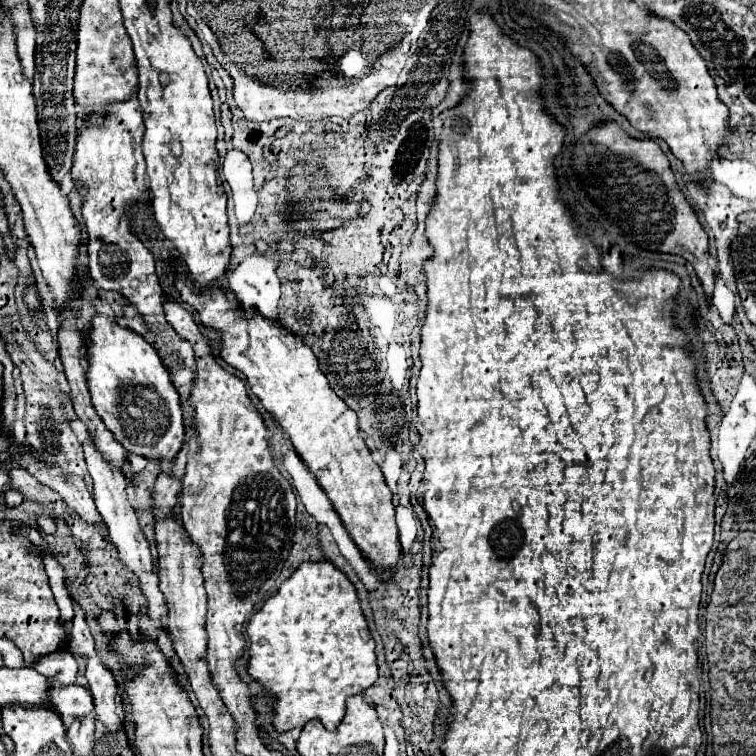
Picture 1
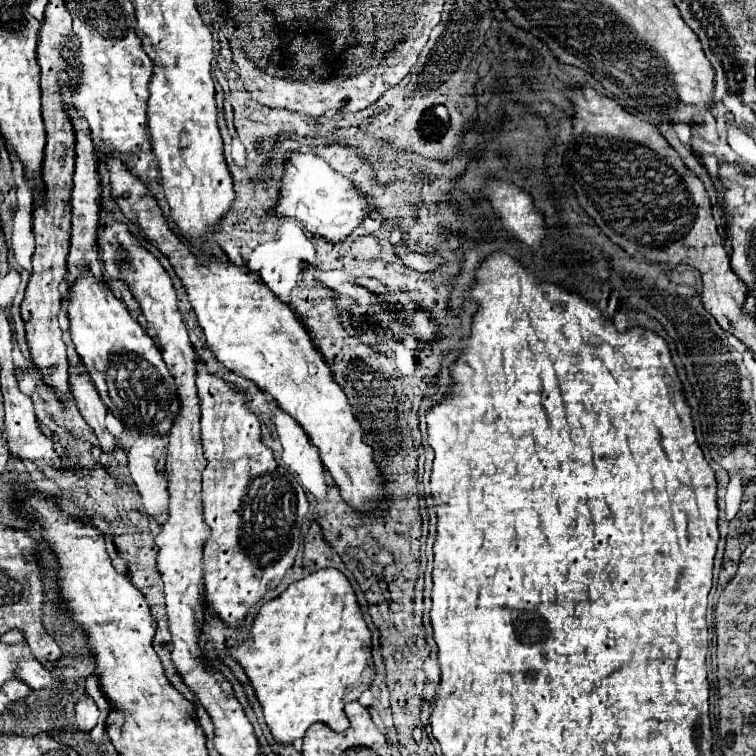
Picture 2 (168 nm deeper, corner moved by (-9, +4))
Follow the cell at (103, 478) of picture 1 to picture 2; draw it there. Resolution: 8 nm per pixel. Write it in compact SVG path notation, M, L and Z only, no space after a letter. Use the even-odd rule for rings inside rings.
M68 344L68 360L70 360L70 390L76 400L78 412L82 418L88 422L88 426L94 430L94 434L100 440L100 446L104 452L112 452L116 448L116 438L106 430L104 418L106 418L106 408L102 400L98 398L98 392L86 374L86 370L80 366L80 358L74 352L74 348Z

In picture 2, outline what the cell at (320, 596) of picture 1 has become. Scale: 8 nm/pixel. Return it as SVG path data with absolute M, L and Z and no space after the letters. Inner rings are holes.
M324 568L290 584L280 596L266 602L254 618L250 638L240 646L232 646L228 654L244 668L274 740L288 746L302 740L304 732L316 722L322 722L336 732L344 732L348 728L350 722L344 716L344 704L358 700L374 680L370 650L372 634L362 618L362 610L350 582L340 570Z

